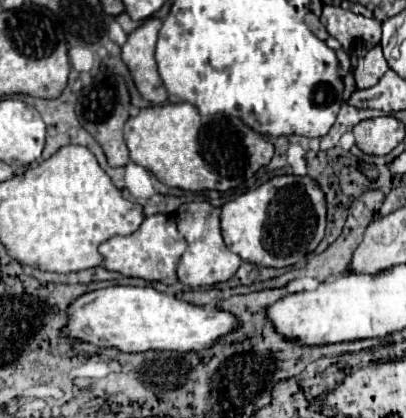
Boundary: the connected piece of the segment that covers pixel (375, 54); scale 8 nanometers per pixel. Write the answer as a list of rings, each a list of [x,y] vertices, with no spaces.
[[[373,47],[363,59],[361,63],[357,65],[355,69],[355,83],[357,83],[357,89],[367,89],[367,87],[373,87],[381,75],[389,69],[383,53],[381,53],[381,47]]]

